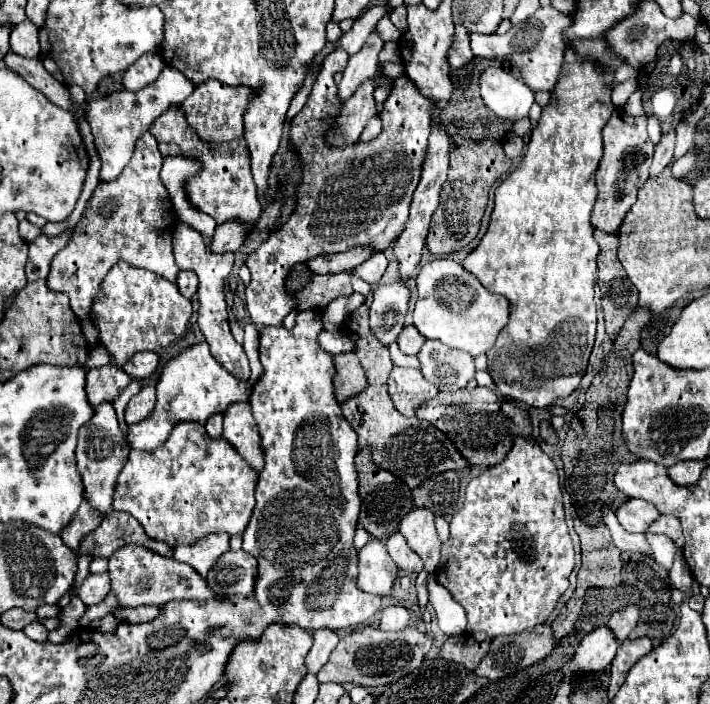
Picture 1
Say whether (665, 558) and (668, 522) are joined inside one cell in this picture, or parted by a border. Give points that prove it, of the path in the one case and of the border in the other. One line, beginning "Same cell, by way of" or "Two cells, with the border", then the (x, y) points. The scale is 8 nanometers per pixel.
Two cells, with the border (648, 532), (655, 532), (658, 534), (667, 535), (667, 537), (670, 537), (673, 540), (673, 543), (675, 543), (680, 552)

